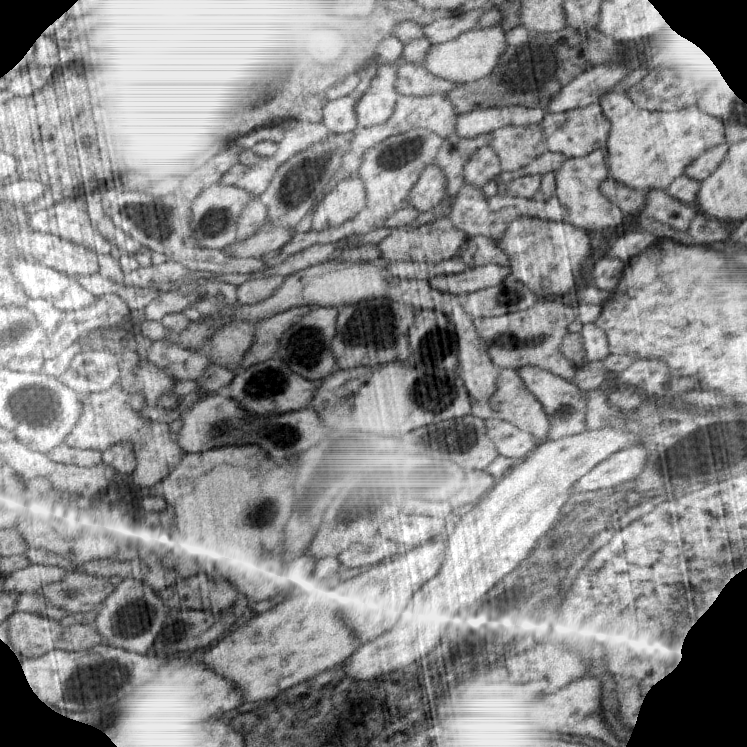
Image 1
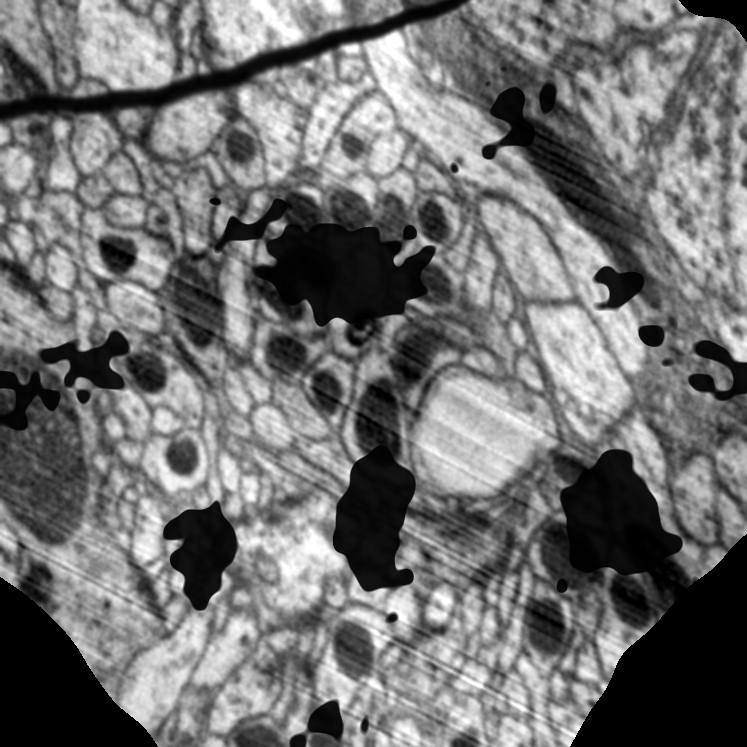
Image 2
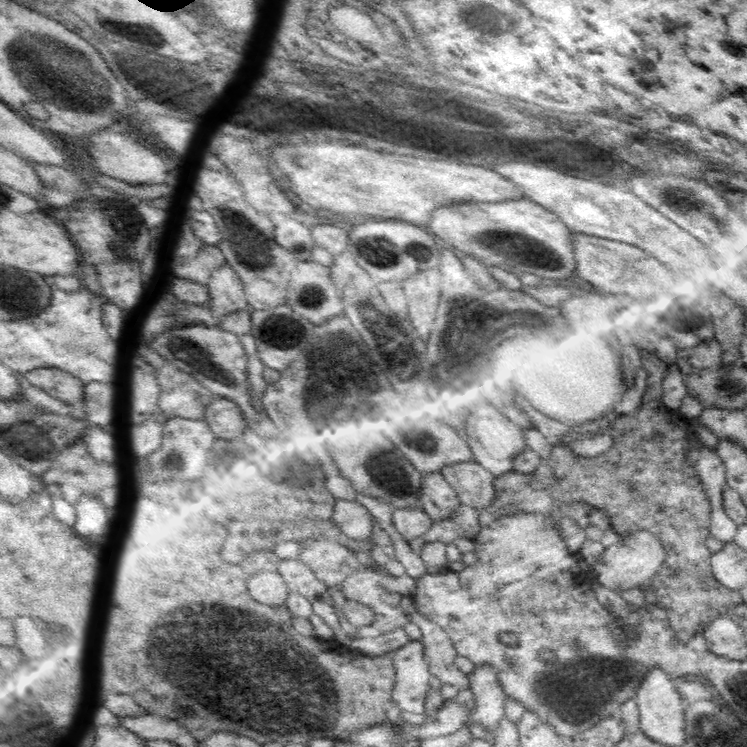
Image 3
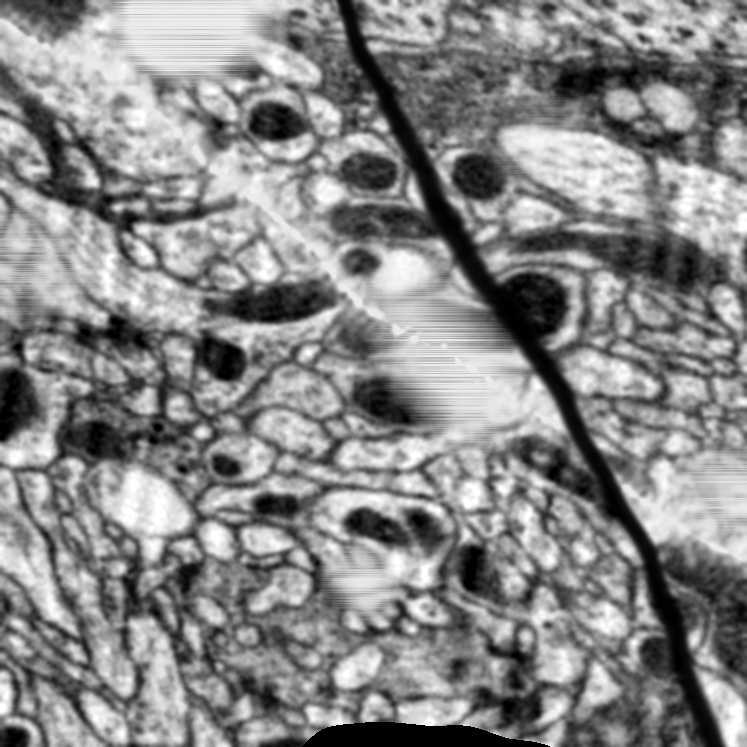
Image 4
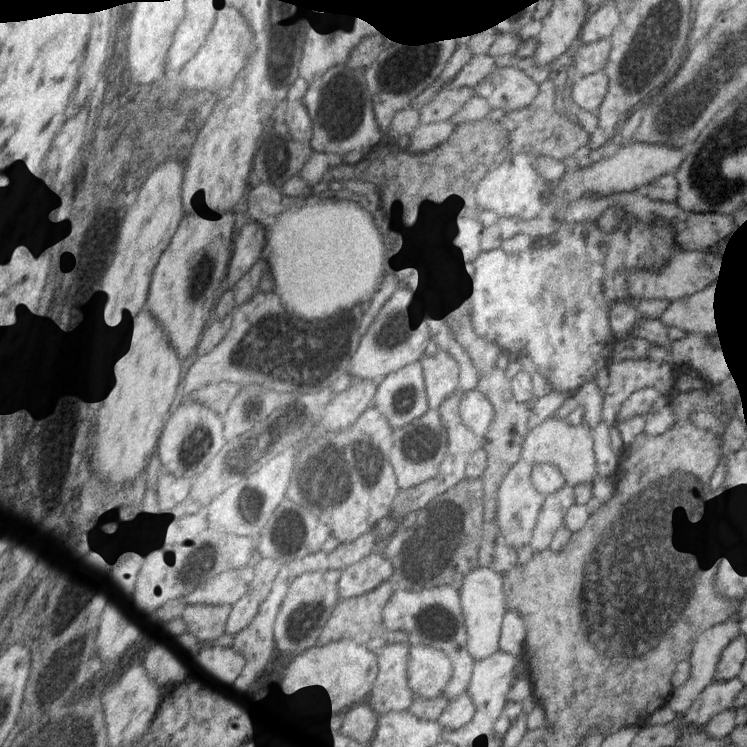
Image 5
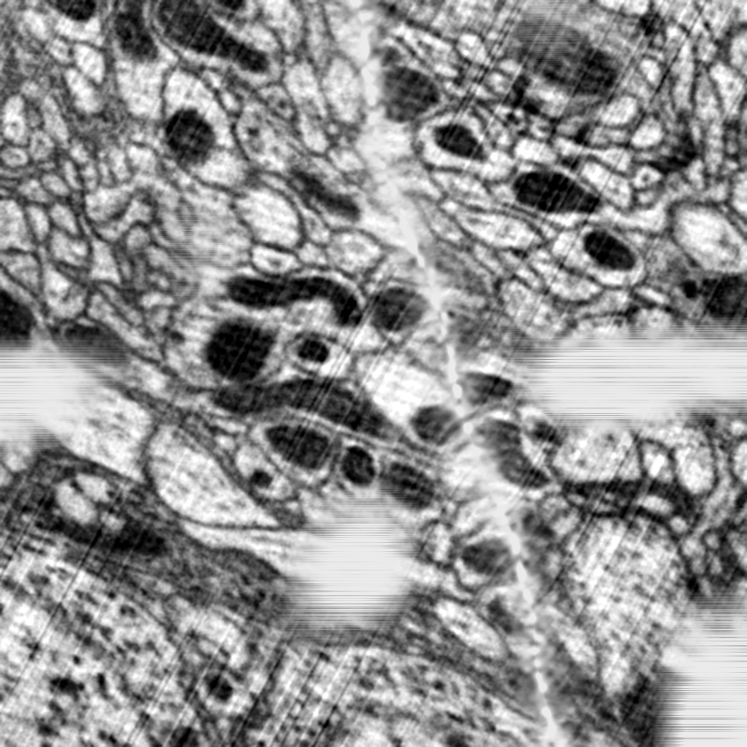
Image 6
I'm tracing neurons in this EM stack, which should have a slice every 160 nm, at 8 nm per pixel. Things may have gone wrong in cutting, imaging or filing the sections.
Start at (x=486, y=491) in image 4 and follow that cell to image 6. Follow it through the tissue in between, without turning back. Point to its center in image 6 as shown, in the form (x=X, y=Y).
(x=409, y=174)

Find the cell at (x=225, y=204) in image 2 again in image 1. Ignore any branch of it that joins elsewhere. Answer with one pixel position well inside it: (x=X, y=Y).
(x=476, y=279)

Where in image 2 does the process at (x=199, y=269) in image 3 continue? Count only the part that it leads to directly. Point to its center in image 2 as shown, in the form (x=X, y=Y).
(x=303, y=87)

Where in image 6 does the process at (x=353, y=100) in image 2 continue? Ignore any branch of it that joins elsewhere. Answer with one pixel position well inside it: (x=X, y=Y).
(x=485, y=556)

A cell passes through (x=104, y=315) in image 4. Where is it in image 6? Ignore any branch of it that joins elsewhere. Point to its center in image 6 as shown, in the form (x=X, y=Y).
(x=718, y=506)

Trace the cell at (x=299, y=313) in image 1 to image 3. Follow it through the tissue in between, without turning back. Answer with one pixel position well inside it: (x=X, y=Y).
(x=475, y=486)

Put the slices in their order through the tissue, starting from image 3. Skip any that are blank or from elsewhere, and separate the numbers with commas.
3, 5, 2, 1, 6, 4

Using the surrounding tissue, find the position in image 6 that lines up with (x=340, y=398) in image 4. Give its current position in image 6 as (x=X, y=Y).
(x=488, y=287)

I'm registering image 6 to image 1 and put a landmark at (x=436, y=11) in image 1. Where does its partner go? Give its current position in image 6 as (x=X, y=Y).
(x=742, y=200)

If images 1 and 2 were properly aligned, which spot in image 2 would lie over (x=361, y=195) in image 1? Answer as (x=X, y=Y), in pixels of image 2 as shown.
(x=148, y=291)

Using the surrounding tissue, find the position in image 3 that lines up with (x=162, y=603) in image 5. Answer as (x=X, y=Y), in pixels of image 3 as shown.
(x=214, y=209)

